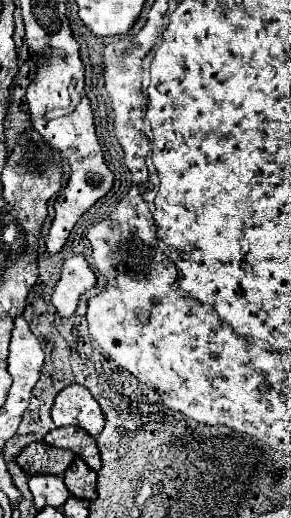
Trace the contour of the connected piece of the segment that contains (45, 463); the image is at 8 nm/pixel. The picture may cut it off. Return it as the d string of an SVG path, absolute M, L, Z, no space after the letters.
M34 442L20 452L16 462L30 476L34 474L56 474L58 476L72 464L72 460L74 460L72 450L48 446L46 442Z

